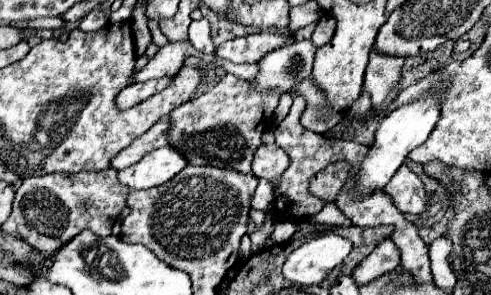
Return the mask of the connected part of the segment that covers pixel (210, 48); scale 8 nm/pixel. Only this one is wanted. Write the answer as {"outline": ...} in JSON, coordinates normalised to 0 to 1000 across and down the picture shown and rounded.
{"outline":[[[420,64],[407,71],[391,71],[387,78],[387,119],[383,119],[387,146],[395,153],[399,173],[407,180],[436,180],[436,153],[428,132],[428,78]]]}

